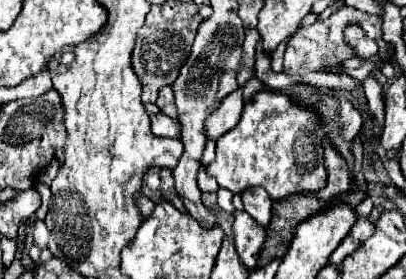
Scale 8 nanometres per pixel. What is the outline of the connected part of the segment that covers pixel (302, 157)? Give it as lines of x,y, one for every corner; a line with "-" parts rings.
264,89
244,105
240,123
216,141
216,161
206,167
206,173
232,193
260,185
274,201
300,191
316,193
326,187
328,177
322,153
324,139
320,111
292,101
286,93

